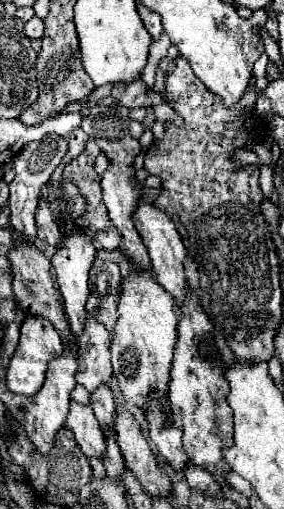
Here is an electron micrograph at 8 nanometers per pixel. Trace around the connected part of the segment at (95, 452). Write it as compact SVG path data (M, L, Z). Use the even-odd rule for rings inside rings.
M70 401L70 411L64 421L64 429L74 433L74 439L86 457L102 459L104 449L106 449L104 433L88 405Z

